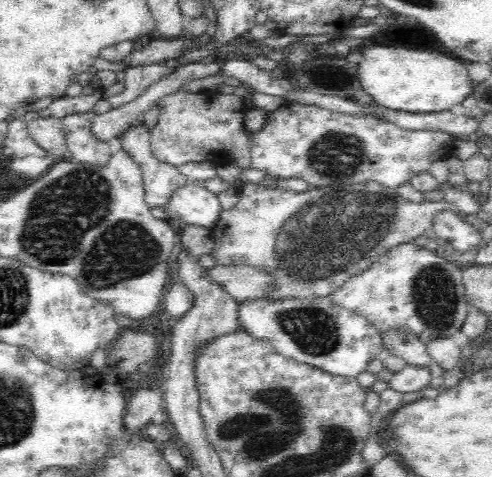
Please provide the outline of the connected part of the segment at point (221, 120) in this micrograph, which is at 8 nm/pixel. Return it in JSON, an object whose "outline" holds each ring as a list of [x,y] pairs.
{"outline":[[[179,91],[164,96],[158,103],[164,106],[164,110],[149,138],[152,157],[158,162],[176,167],[202,161],[208,161],[214,166],[234,162],[240,169],[251,167],[250,137],[242,127],[248,108],[242,98],[214,91]]]}

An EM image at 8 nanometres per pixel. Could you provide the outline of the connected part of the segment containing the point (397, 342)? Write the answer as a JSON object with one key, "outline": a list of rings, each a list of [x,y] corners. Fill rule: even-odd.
{"outline":[[[393,330],[392,333],[387,333],[382,337],[384,348],[391,355],[402,358],[406,365],[417,368],[428,368],[433,361],[427,352],[427,345],[420,342],[413,335],[406,335]]]}

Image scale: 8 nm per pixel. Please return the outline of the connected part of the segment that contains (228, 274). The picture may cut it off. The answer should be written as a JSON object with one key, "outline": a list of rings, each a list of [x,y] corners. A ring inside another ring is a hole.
{"outline":[[[214,266],[207,269],[205,276],[240,306],[267,295],[269,276],[251,266]]]}

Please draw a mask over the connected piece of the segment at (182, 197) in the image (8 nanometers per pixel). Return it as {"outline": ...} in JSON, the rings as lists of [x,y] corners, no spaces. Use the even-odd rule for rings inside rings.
{"outline":[[[188,182],[186,186],[179,188],[164,206],[167,214],[166,221],[180,232],[183,227],[199,226],[200,228],[211,229],[223,212],[218,197],[204,188],[204,185]]]}

